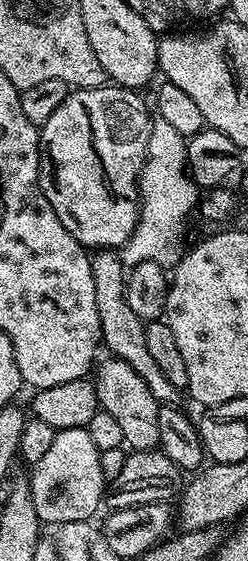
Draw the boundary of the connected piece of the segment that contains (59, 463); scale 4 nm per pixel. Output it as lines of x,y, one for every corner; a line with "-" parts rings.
59,429
52,439
52,448
32,466
28,480
32,503
36,503
39,522
53,527
60,523
90,521
102,501
104,482
100,471
100,453
86,429

